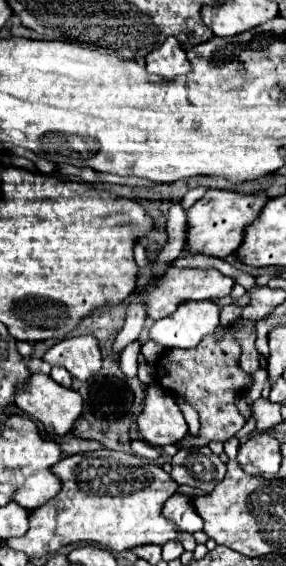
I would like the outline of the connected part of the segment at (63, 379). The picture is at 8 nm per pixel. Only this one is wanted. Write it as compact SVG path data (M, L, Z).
M54 366L54 368L52 368L52 372L50 372L50 378L52 378L54 382L58 382L58 384L66 386L66 388L70 388L70 386L72 386L72 376L70 376L70 374L68 374L68 370L66 370L66 368L62 368L62 366Z

